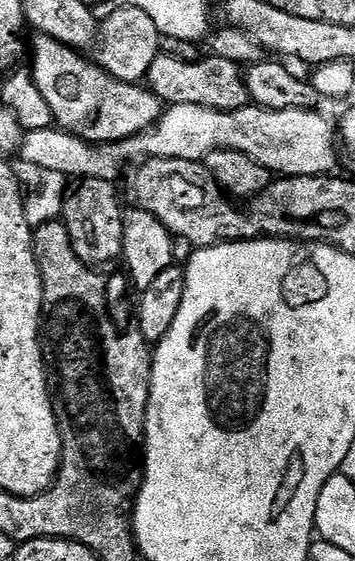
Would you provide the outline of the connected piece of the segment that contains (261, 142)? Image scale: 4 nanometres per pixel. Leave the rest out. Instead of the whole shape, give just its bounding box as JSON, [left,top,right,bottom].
[17,104,339,181]

